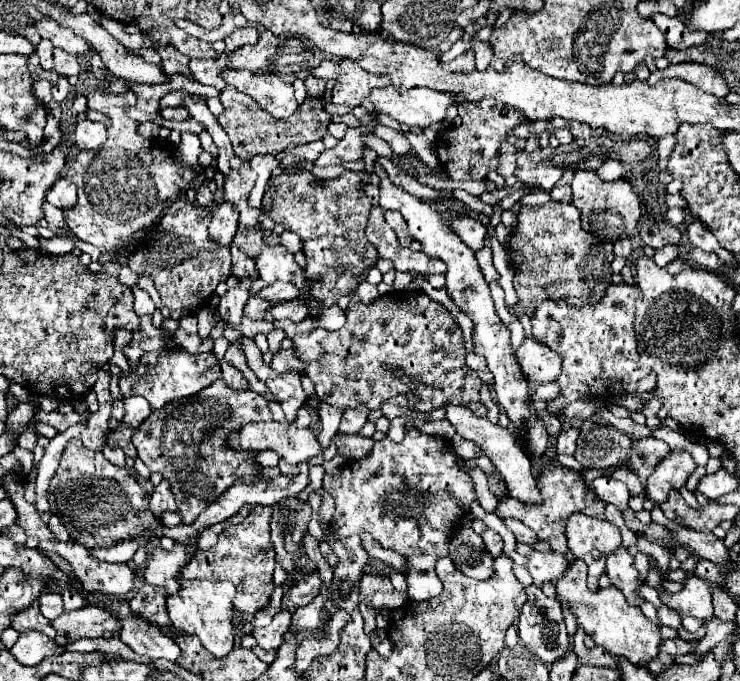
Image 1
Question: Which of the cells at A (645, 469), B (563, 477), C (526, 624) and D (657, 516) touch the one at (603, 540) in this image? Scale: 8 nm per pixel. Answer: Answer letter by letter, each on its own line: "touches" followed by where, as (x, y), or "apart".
A: apart
B: touches (568, 517)
C: apart
D: apart

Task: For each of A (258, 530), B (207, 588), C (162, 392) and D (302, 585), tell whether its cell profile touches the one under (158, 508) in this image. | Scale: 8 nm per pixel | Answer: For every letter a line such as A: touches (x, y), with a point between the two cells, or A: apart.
A: apart
B: apart
C: apart
D: apart

